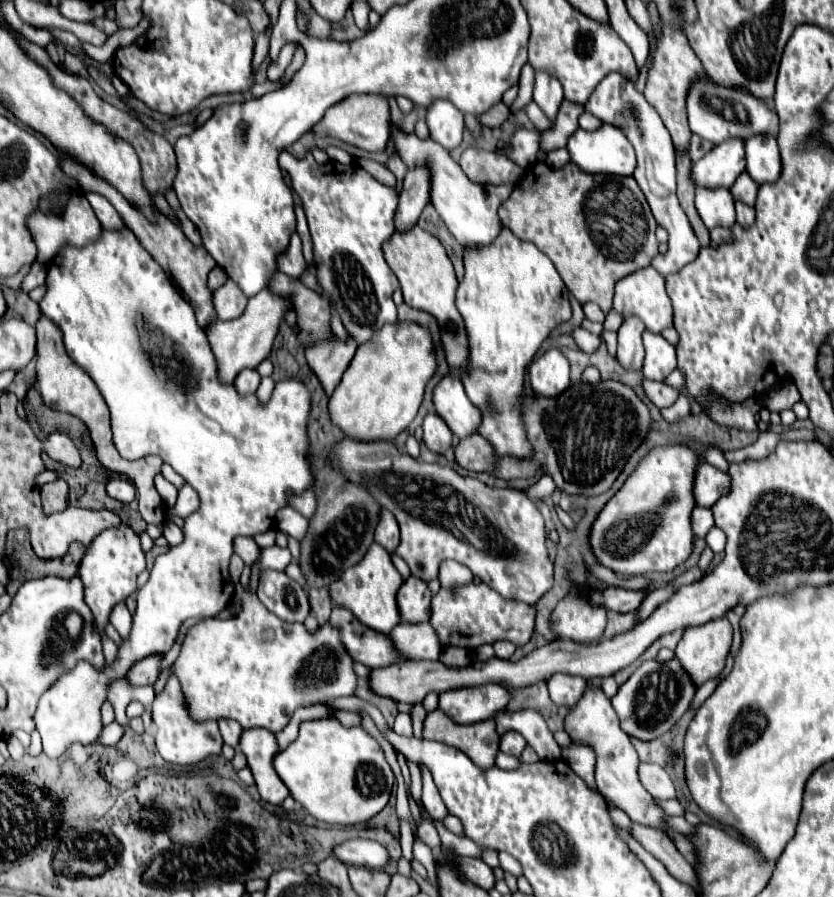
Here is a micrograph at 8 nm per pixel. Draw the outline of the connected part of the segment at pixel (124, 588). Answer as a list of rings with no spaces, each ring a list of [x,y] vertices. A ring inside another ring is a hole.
[[[127,523],[101,531],[87,547],[85,559],[79,567],[79,577],[85,583],[85,603],[93,611],[101,635],[105,635],[103,629],[109,623],[109,613],[113,605],[125,601],[133,591],[137,591],[135,581],[141,571],[145,571],[145,553],[141,551],[139,535]]]

